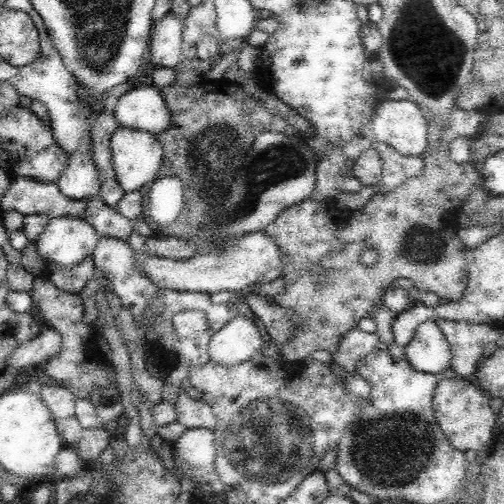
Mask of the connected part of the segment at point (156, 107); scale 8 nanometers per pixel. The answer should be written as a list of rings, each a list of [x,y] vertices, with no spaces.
[[[140,86],[118,99],[115,117],[119,126],[158,134],[170,126],[171,112],[155,86]]]

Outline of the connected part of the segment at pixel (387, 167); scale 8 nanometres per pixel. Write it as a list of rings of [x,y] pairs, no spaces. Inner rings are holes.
[[[373,141],[372,146],[382,159],[380,193],[394,190],[409,178],[420,176],[424,172],[424,159],[421,156],[407,157],[401,155],[386,143]]]

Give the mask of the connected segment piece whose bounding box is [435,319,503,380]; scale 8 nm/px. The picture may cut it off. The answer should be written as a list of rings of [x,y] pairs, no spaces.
[[[436,319],[435,322],[449,342],[453,371],[469,380],[477,371],[478,358],[492,349],[496,338],[503,332],[497,326],[486,323],[471,324],[443,319]]]

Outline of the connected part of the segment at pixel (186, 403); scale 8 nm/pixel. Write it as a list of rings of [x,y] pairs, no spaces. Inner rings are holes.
[[[183,388],[177,396],[175,409],[179,415],[177,420],[188,429],[207,428],[214,431],[216,428],[216,417],[214,417],[212,407],[203,398],[200,400],[191,398]]]

